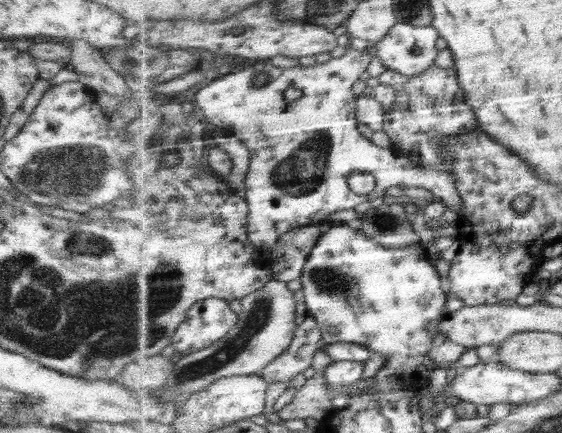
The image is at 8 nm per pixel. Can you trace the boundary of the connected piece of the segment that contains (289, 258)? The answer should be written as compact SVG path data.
M324 222L320 226L306 225L280 237L280 241L271 251L274 256L273 272L276 273L276 278L284 282L303 278L312 251L318 245L320 237L332 226L332 222Z

